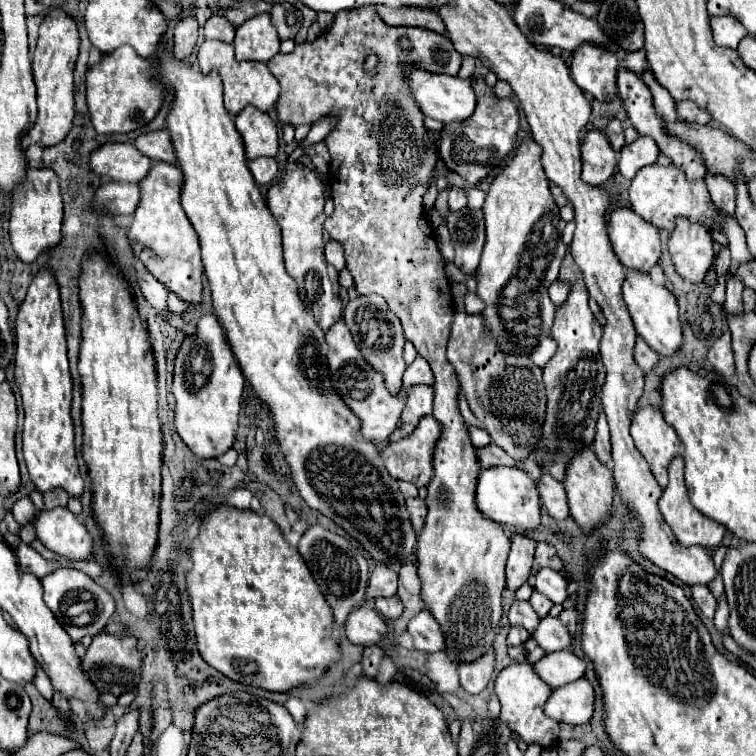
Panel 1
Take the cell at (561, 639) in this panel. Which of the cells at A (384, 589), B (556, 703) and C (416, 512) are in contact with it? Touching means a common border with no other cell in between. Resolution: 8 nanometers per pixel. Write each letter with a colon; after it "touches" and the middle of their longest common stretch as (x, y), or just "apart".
A: apart
B: apart
C: apart

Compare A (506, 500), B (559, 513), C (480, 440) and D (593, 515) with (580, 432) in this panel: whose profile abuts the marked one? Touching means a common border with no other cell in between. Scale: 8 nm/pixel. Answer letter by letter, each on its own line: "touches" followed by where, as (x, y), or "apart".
A: touches (512, 466)
B: touches (550, 475)
C: touches (483, 445)
D: touches (572, 455)

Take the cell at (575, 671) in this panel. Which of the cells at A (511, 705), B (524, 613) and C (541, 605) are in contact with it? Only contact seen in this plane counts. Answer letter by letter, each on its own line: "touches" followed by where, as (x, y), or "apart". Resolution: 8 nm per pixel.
A: touches (540, 678)
B: apart
C: apart

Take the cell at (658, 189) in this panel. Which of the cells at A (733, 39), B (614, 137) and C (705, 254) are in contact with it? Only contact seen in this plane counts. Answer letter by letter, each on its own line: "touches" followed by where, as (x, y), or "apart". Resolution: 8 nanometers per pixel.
A: apart
B: apart
C: touches (690, 221)

